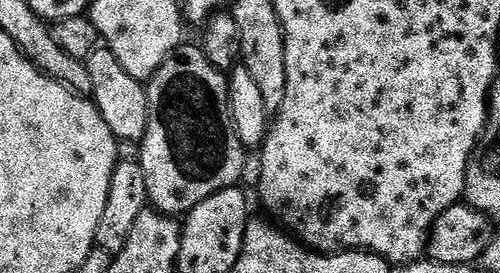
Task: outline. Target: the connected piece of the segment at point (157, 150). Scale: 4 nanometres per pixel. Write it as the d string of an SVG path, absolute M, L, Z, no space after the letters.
M181 43L180 47L174 49L152 79L147 81L148 121L144 138L138 144L138 162L142 166L142 178L146 178L148 204L155 211L173 218L183 217L194 206L198 206L198 202L210 198L210 194L218 190L237 187L244 176L246 156L236 132L220 132L229 123L227 75L208 61L203 47L196 45L195 48L188 43Z

